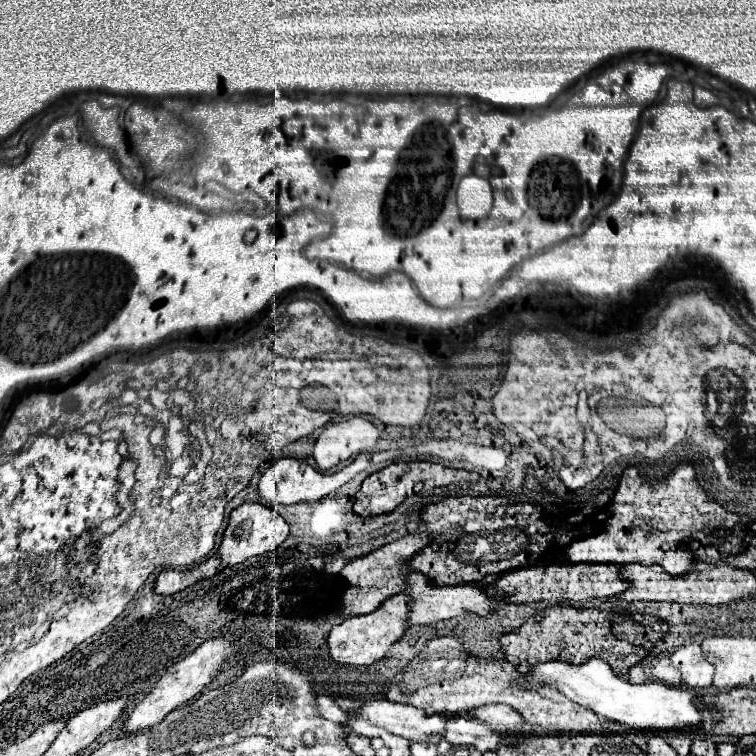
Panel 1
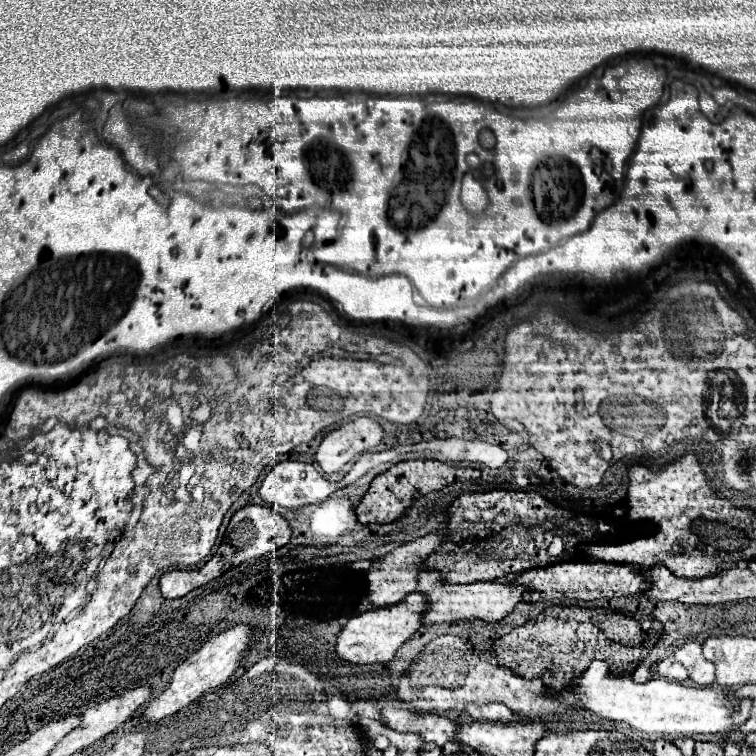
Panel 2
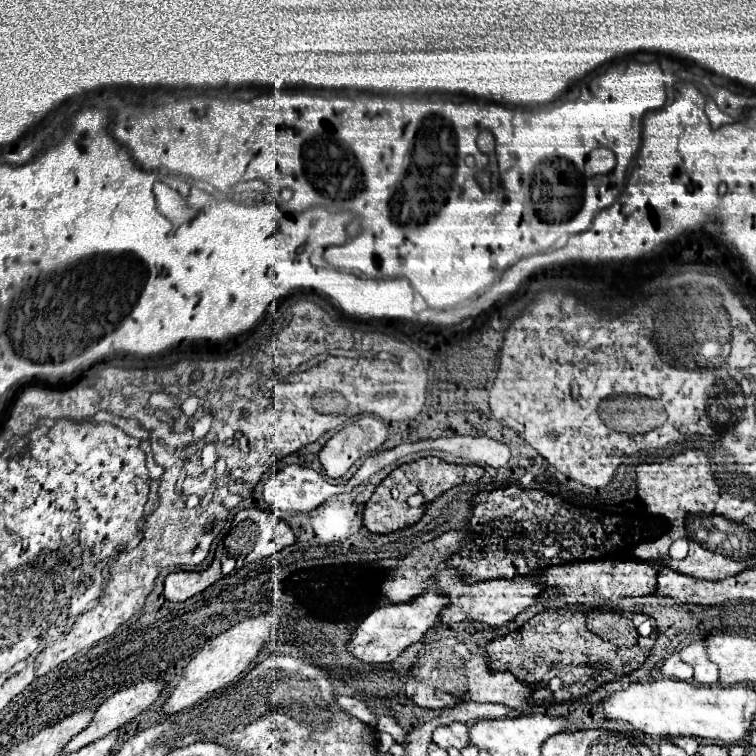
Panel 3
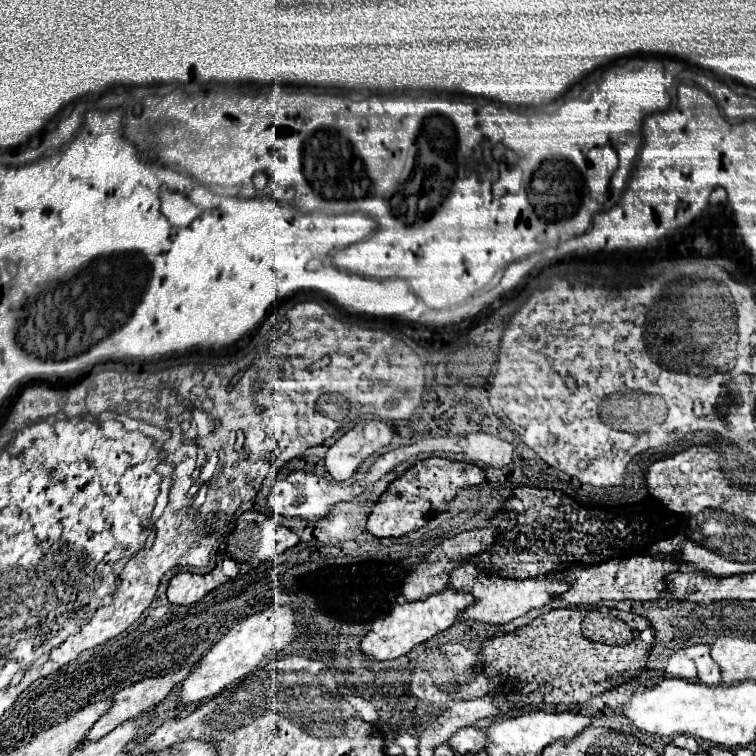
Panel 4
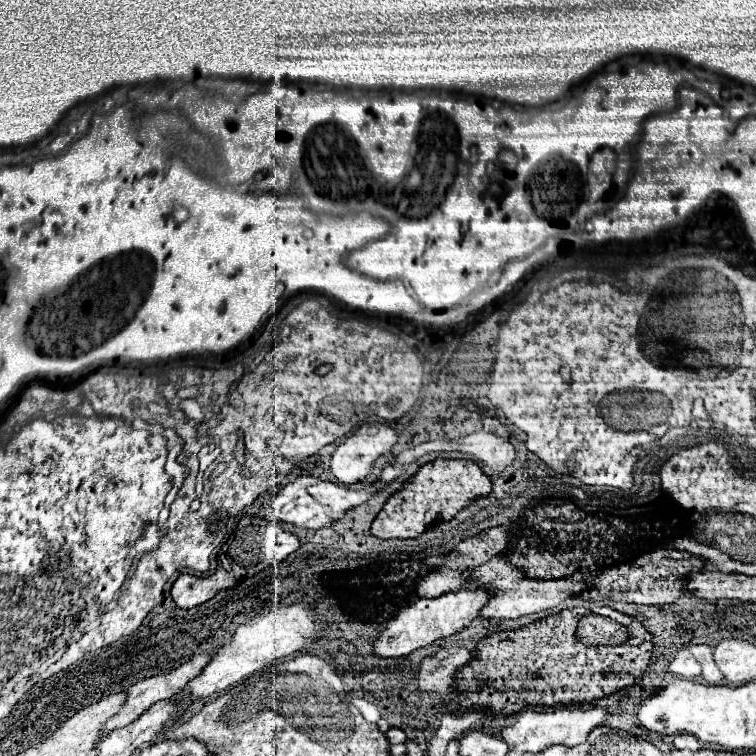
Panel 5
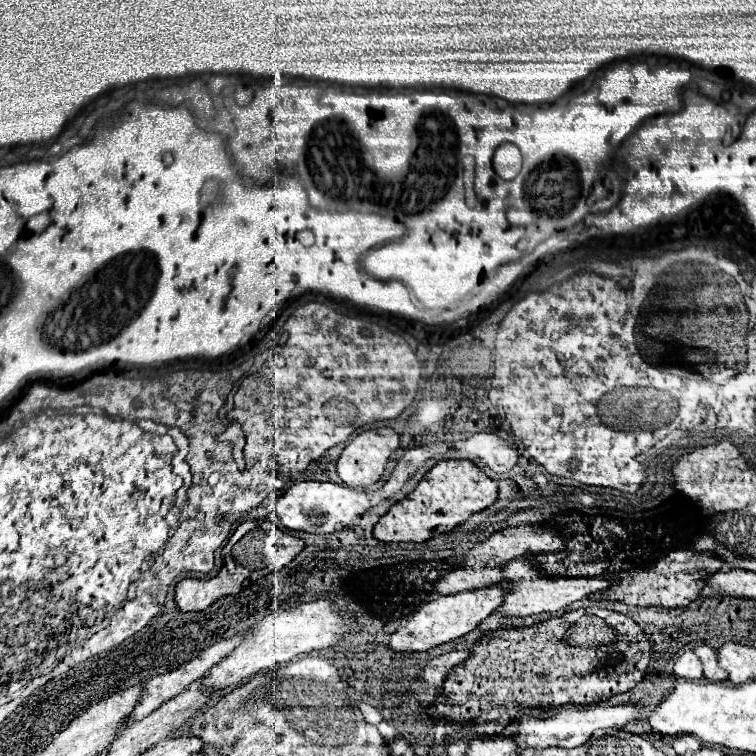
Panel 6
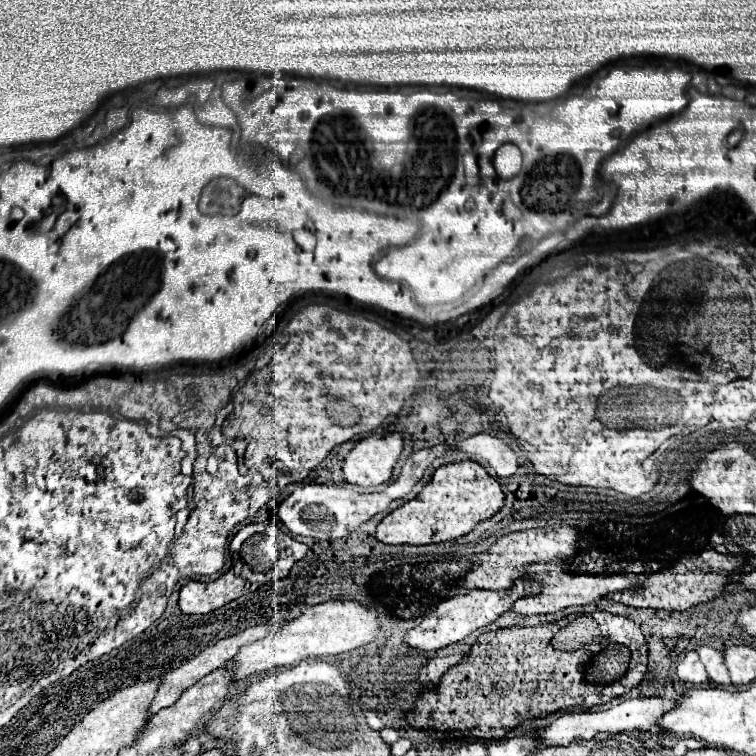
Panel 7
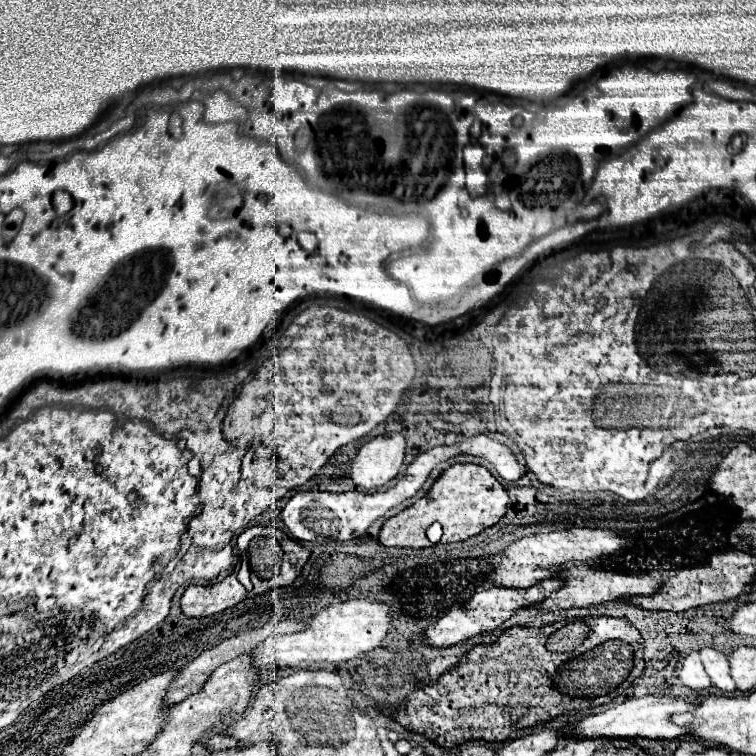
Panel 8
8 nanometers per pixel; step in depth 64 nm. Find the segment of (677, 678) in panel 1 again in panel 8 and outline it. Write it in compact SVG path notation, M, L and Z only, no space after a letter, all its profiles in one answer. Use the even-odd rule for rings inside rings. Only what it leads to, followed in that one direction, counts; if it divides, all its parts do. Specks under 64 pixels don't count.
M690 652L684 662L682 668L678 670L678 678L684 682L684 686L692 688L692 690L706 690L712 686L702 662L700 662L700 654L698 652Z

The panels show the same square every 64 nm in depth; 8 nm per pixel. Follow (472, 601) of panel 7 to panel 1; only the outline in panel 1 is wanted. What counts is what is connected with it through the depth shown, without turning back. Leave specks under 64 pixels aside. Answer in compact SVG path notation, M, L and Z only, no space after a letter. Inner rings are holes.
M396 594L392 598L386 598L380 608L376 608L370 614L348 618L342 624L334 626L328 636L328 650L334 662L344 664L344 666L368 666L378 662L388 648L404 634L406 618L408 618L408 598L404 594Z

